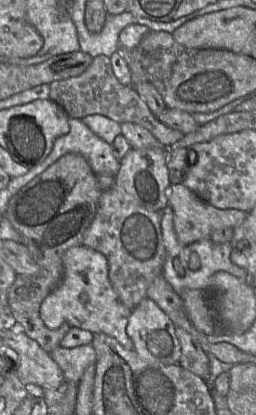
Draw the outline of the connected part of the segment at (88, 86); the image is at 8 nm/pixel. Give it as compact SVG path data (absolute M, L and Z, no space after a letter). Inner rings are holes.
M99 55L93 58L90 66L79 76L49 84L49 100L58 104L68 117L82 119L89 115L103 115L118 122L130 122L146 128L166 148L178 145L184 136L180 131L161 123L149 110L133 86L122 85L115 77L110 58Z

